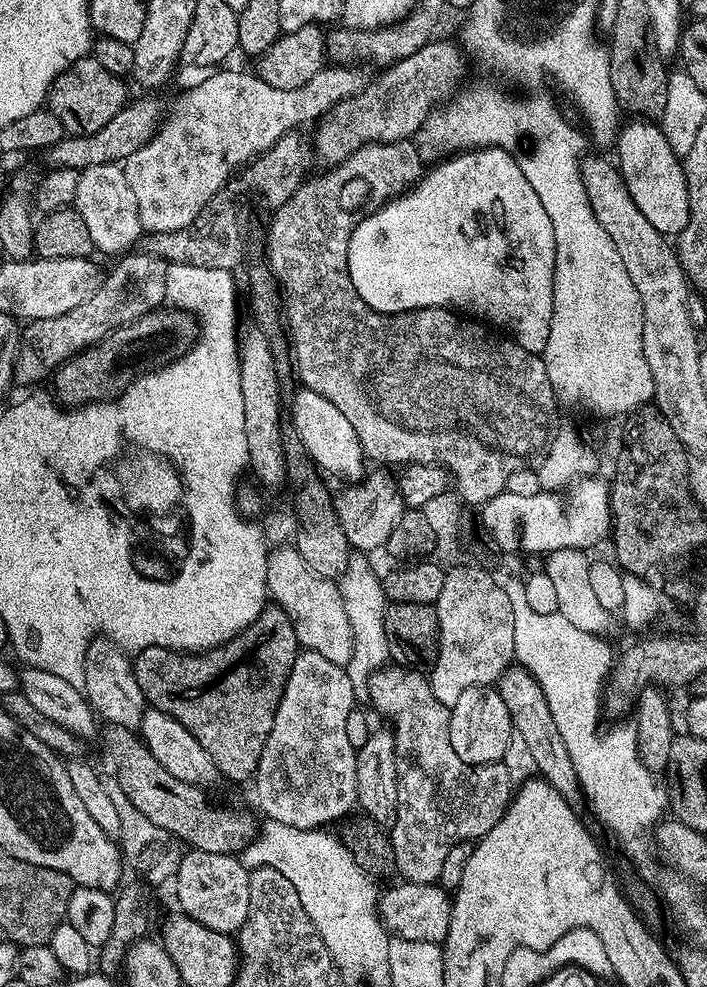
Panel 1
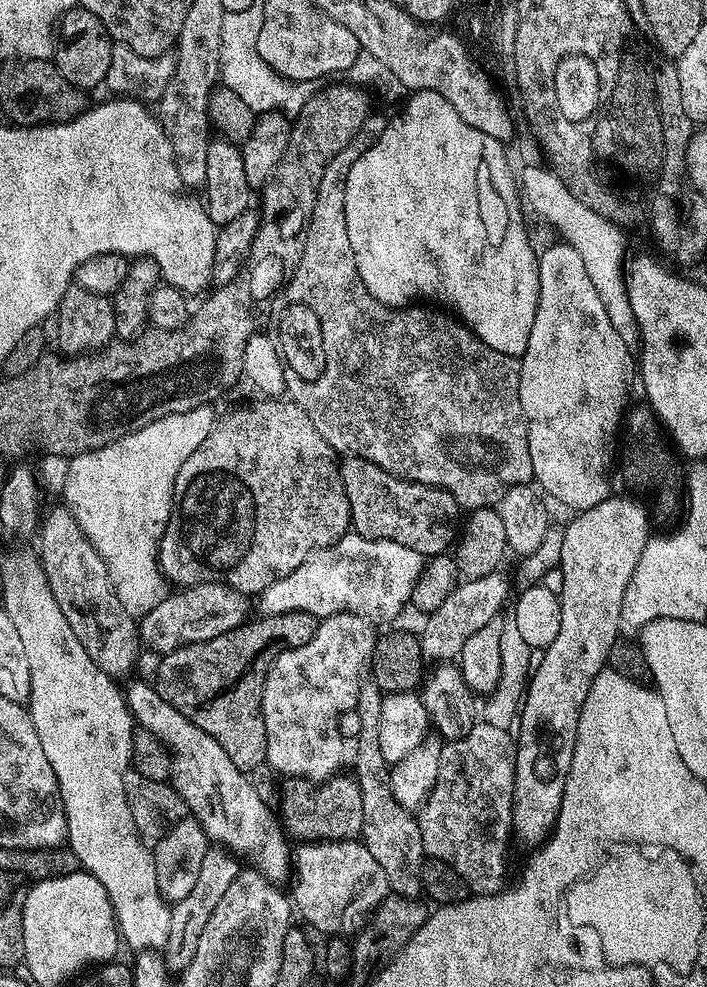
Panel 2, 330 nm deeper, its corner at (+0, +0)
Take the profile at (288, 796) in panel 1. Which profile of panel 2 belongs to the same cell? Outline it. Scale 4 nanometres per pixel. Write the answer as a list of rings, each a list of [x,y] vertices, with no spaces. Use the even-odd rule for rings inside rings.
[[[349,611],[325,616],[317,623],[314,638],[306,646],[287,648],[272,660],[262,690],[262,718],[266,726],[266,764],[281,772],[281,777],[323,782],[341,771],[346,741],[340,734],[336,715],[355,709],[358,702],[360,667],[363,664],[365,667],[366,654],[371,653],[378,635],[372,624],[371,619]]]

